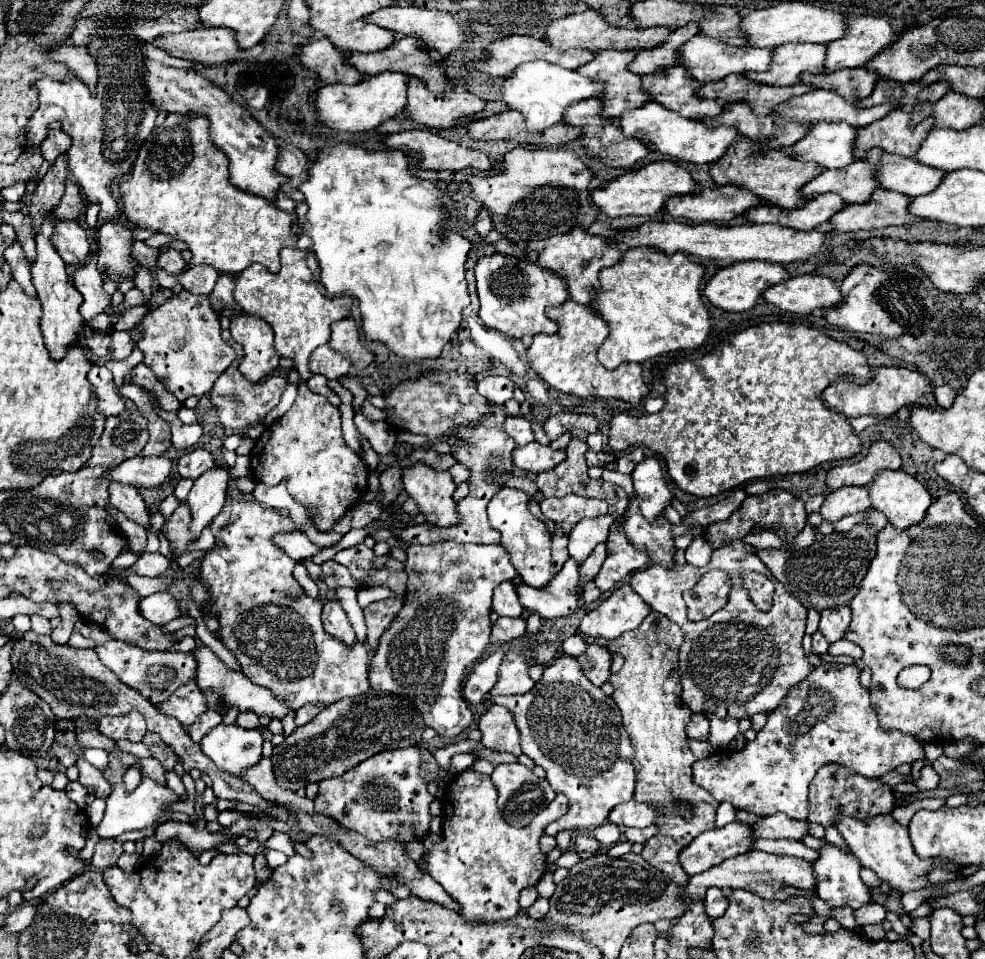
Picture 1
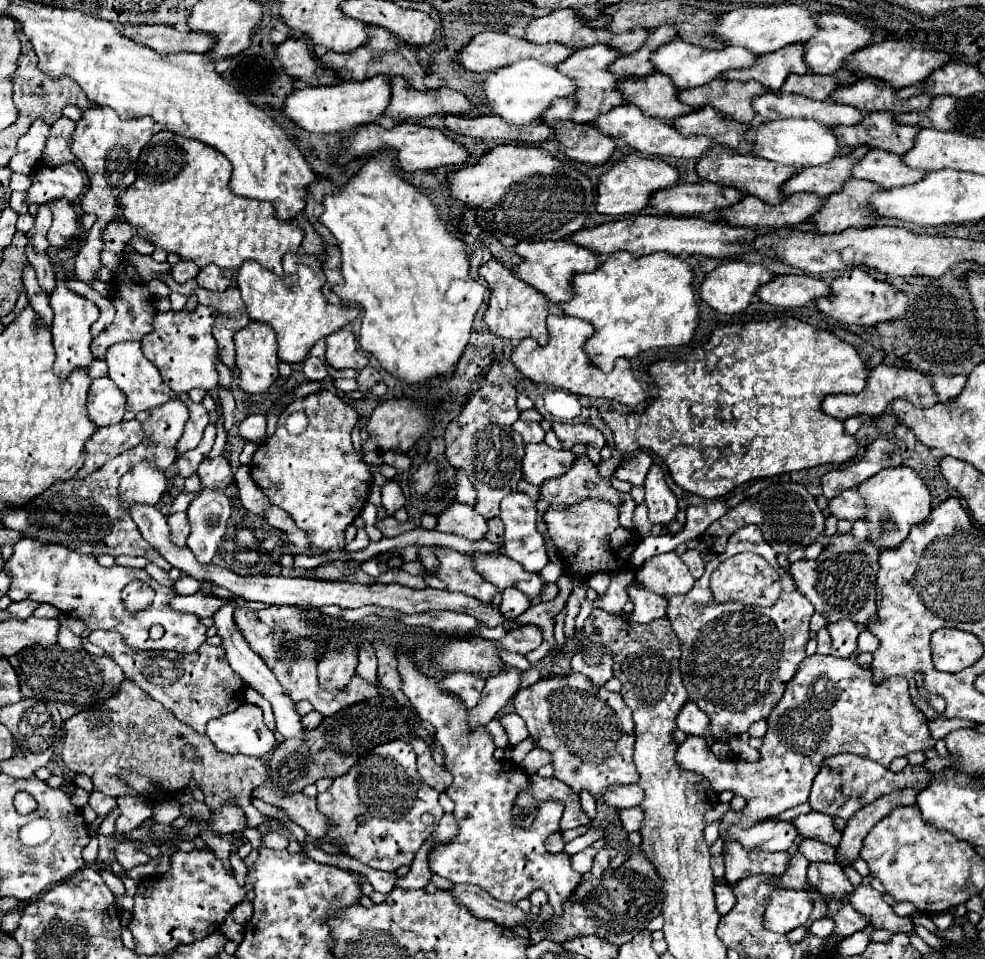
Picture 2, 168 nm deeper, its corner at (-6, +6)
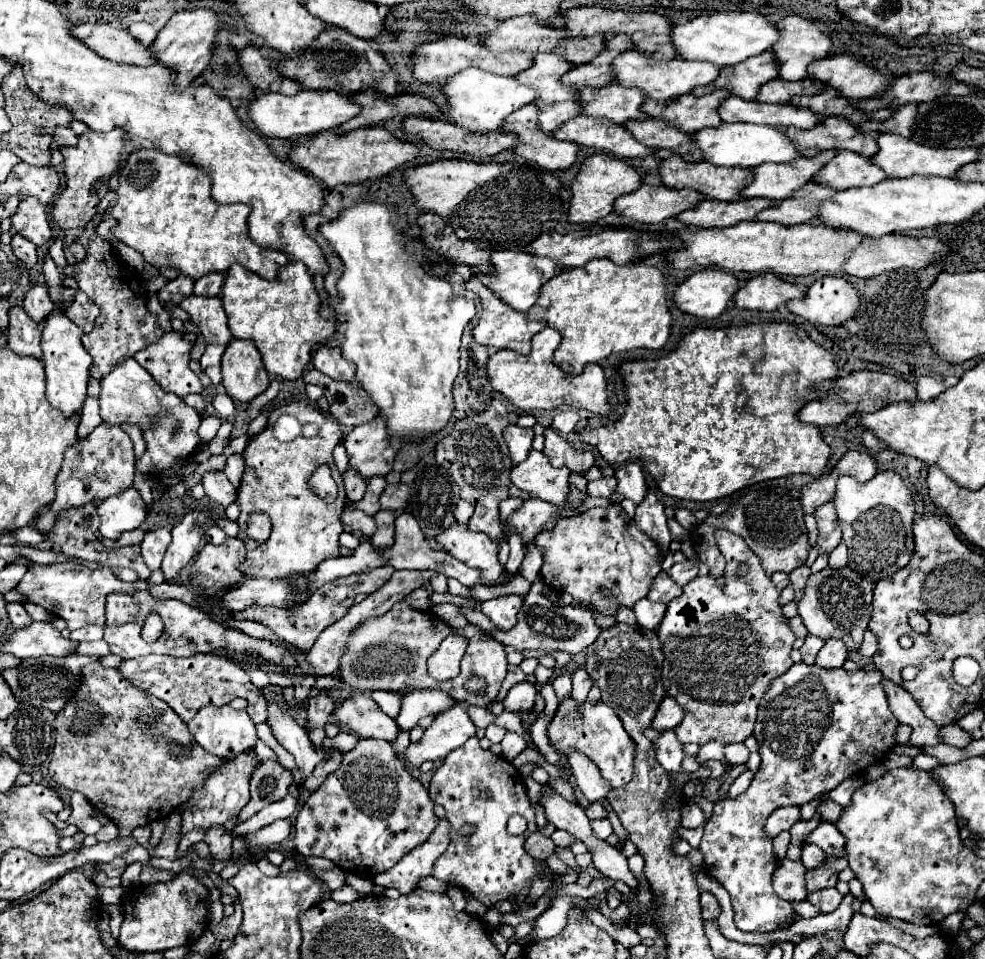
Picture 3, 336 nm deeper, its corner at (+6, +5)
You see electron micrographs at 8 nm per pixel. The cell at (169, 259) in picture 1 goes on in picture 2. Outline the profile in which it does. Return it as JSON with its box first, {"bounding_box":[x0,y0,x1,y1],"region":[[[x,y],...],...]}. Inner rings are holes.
{"bounding_box":[171,260,199,284],"region":[[[187,260],[187,262],[177,262],[175,266],[173,266],[173,270],[171,270],[171,276],[173,276],[173,280],[175,282],[179,282],[179,284],[183,284],[183,282],[187,282],[187,280],[193,280],[193,278],[197,278],[197,274],[199,274],[199,268],[197,268],[197,264],[195,262],[191,262],[191,260]]]}

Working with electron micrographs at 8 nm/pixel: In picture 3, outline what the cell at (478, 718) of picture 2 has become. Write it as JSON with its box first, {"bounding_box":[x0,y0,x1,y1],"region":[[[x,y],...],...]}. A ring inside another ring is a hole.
{"bounding_box":[405,701,475,767],"region":[[[457,701],[451,709],[447,709],[447,713],[437,715],[431,727],[425,729],[423,737],[405,749],[407,765],[419,767],[427,759],[447,757],[447,753],[473,737],[475,725],[467,713],[467,707],[471,707],[467,701]]]}

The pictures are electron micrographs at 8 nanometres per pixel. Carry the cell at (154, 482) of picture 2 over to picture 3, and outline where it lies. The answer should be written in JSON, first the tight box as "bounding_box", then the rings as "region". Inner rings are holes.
{"bounding_box":[97,487,147,539],"region":[[[129,487],[119,495],[103,499],[97,513],[101,517],[99,533],[107,539],[119,539],[123,531],[135,529],[143,523],[147,515],[147,505],[141,499],[139,491]]]}

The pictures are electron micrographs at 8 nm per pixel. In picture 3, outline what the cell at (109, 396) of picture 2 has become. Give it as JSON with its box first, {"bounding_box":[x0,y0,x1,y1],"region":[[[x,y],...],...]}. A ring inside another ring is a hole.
{"bounding_box":[79,395,103,437],"region":[[[91,395],[85,397],[83,409],[81,409],[81,421],[79,421],[79,437],[87,437],[91,433],[91,429],[95,429],[99,423],[103,423],[101,415],[99,415],[99,401]]]}

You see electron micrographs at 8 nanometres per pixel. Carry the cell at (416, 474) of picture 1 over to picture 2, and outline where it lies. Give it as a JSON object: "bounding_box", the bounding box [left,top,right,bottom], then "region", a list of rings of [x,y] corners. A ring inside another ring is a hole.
{"bounding_box":[437,502,487,542],"region":[[[455,502],[437,518],[437,530],[463,536],[469,542],[477,542],[487,534],[487,520],[479,516],[471,506]]]}

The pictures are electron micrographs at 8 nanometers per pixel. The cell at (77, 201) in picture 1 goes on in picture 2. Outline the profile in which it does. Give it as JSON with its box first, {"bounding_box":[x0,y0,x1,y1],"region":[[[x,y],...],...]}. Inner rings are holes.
{"bounding_box":[25,162,85,204],"region":[[[71,162],[55,168],[41,166],[31,174],[31,182],[31,188],[25,192],[25,204],[45,204],[55,198],[75,202],[85,188],[81,172]]]}

